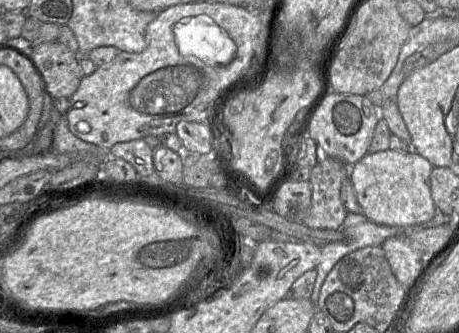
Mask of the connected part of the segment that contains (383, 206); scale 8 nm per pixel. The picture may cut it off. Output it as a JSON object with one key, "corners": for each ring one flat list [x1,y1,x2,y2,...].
{"corners":[[387,149,375,153,367,153,349,169,349,179,355,194,368,220,389,226,418,225,429,221,437,211,430,191,430,173,433,165,419,153]]}

